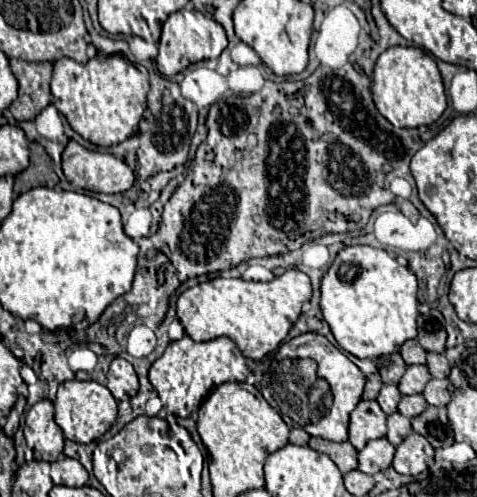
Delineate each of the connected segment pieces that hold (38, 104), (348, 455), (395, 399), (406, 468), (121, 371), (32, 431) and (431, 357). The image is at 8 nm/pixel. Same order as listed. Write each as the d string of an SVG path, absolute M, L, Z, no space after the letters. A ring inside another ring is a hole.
M12 58L10 66L20 84L18 98L10 104L10 112L18 122L34 120L40 110L52 104L52 92L50 92L52 64L24 62L24 60Z
M312 438L310 448L316 450L316 452L328 454L334 460L334 464L340 468L342 474L358 468L358 462L356 462L358 452L350 442L340 442L338 444L338 442L330 442L330 440L324 440L324 438Z
M386 384L386 386L382 386L382 390L380 390L378 404L380 404L380 408L382 408L386 414L394 414L396 408L398 408L400 398L402 398L402 394L400 394L398 386L396 386L396 384Z
M416 432L402 440L402 444L396 448L396 456L392 462L398 474L420 474L430 464L434 464L434 448L424 436L418 436Z
M116 356L110 364L106 386L118 402L134 398L138 394L138 376L136 376L132 364L128 360Z
M40 400L26 412L24 438L38 458L46 462L58 460L64 448L64 434L54 422L54 404L50 400Z
M430 352L428 354L428 370L434 378L448 378L450 374L450 364L446 360L444 354L436 354L436 352Z

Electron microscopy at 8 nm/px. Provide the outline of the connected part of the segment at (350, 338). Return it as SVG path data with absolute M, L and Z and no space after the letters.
M366 244L342 248L328 272L322 278L322 298L320 308L324 320L328 322L336 342L358 358L378 358L396 352L406 340L416 338L416 318L418 318L418 280L408 266L402 266L386 250L372 248Z

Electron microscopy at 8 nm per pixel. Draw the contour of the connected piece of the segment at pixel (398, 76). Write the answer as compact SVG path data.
M394 46L378 56L372 78L372 98L378 112L398 128L418 128L436 122L446 110L446 90L434 58L416 46Z

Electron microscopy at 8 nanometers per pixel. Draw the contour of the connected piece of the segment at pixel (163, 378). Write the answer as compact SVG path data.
M184 336L182 340L168 344L164 354L152 364L148 378L150 384L156 388L166 412L186 418L200 408L212 388L224 382L244 382L248 374L250 370L246 366L246 358L238 350L234 340L216 338L210 342L194 342L190 336Z

